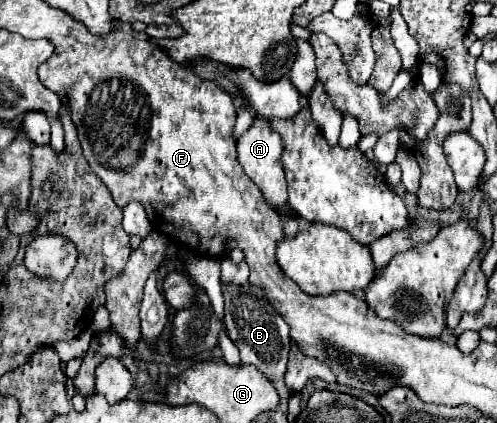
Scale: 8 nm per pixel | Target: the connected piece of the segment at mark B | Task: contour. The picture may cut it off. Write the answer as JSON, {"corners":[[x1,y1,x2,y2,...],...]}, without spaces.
{"corners":[[249,283,241,287,229,287,225,293,225,325,229,331,229,337,241,351,241,363,251,363,271,383,283,385,285,365,287,365,287,353,289,353,289,325,285,319,273,309,273,305,267,301,265,293,259,287,253,287]]}

